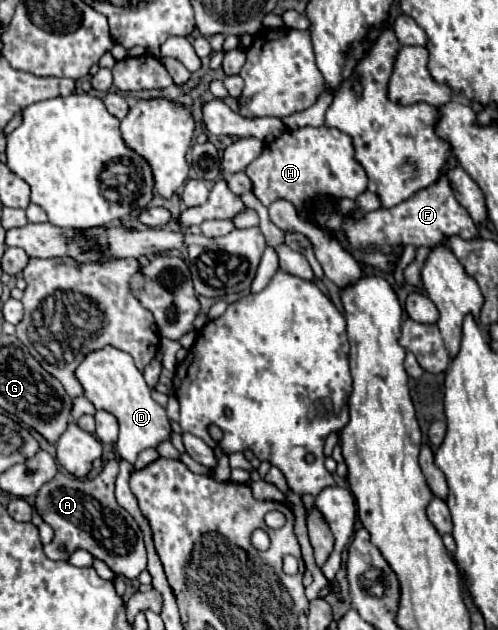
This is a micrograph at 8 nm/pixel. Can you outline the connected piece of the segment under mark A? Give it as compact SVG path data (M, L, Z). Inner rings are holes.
M106 460L102 472L94 480L78 480L64 472L58 472L36 494L36 510L46 524L54 528L52 544L44 546L50 560L68 560L76 550L88 550L94 558L100 558L112 572L136 580L146 570L144 536L134 518L118 506L114 498L114 480L118 476L118 460Z

